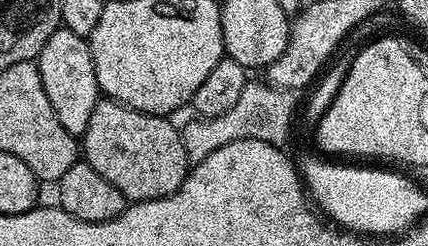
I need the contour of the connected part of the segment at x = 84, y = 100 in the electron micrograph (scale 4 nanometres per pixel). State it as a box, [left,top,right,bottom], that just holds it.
[38,28,100,136]

